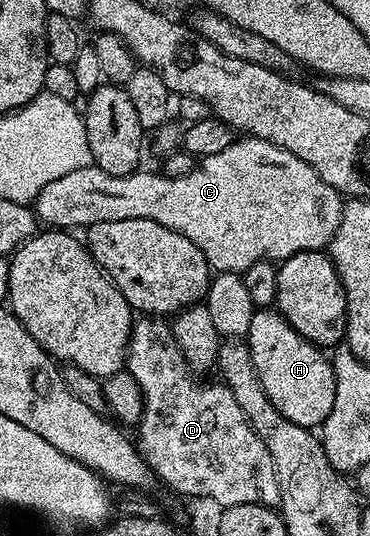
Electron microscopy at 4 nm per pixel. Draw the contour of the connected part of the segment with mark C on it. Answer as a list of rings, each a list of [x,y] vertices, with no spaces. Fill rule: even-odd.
[[[241,136],[234,140],[229,147],[224,148],[223,152],[202,157],[196,163],[193,171],[185,176],[179,176],[177,179],[166,178],[161,172],[156,172],[156,174],[138,172],[124,178],[123,176],[111,176],[107,172],[103,172],[103,168],[95,165],[87,168],[75,168],[75,172],[67,172],[67,176],[59,176],[59,180],[51,180],[51,184],[47,184],[47,188],[43,188],[43,192],[39,192],[39,196],[31,203],[31,209],[36,214],[38,223],[49,228],[73,228],[69,226],[88,228],[94,226],[96,222],[106,222],[107,220],[155,220],[159,224],[187,236],[187,240],[191,240],[191,244],[195,244],[195,248],[199,248],[199,252],[203,252],[203,256],[209,261],[209,265],[214,271],[236,274],[251,268],[251,264],[256,262],[268,260],[280,263],[299,252],[325,250],[339,228],[342,205],[342,195],[338,194],[335,188],[331,188],[331,184],[327,184],[327,180],[323,180],[319,176],[319,172],[315,172],[315,168],[311,168],[306,162],[299,160],[299,156],[295,156],[270,142],[264,142],[252,136]]]

